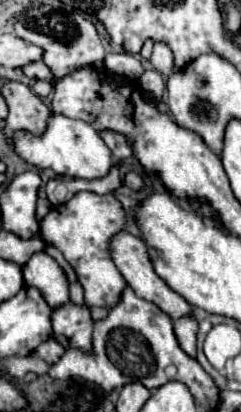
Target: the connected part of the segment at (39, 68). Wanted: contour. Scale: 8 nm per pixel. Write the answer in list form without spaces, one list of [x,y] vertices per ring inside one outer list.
[[[34,63],[34,65],[26,65],[24,73],[30,79],[46,79],[46,81],[54,81],[54,75],[50,71],[50,67],[46,67],[44,63]]]

